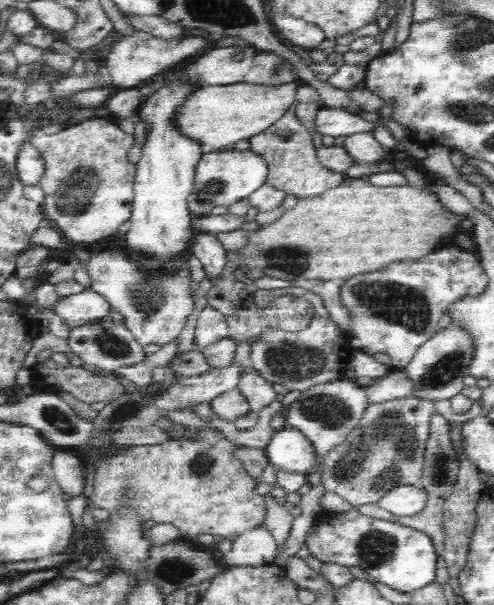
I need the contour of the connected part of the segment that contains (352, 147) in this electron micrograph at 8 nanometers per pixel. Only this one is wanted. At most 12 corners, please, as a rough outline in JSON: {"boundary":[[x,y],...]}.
{"boundary":[[370,131],[347,136],[357,164],[376,164],[386,149]]}

